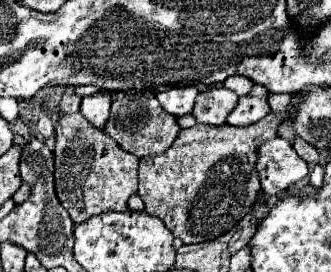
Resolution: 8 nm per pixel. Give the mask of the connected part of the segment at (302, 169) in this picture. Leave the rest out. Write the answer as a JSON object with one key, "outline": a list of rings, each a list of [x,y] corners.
{"outline":[[[273,138],[257,148],[257,174],[261,180],[261,192],[267,196],[283,192],[287,186],[309,174],[309,166],[301,160],[291,142]]]}

